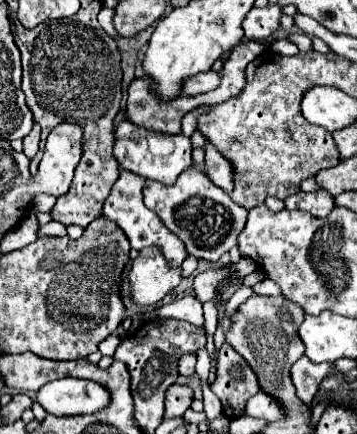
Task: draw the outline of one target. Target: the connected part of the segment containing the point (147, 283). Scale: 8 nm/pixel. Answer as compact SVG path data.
M155 246L143 248L129 270L131 296L137 304L155 304L181 282L181 268L167 266Z

